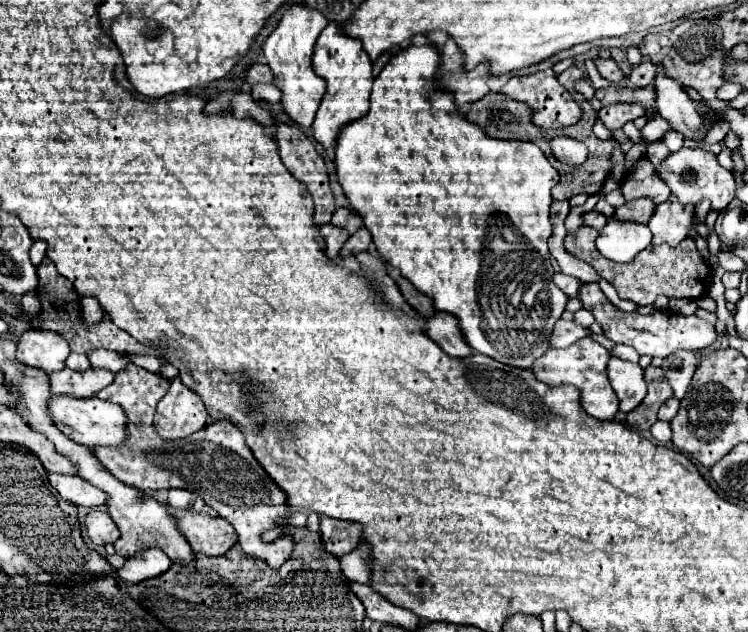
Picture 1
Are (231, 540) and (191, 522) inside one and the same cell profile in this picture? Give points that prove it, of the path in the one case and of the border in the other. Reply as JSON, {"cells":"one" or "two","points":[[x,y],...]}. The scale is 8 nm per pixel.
{"cells":"one","points":[[210,539]]}

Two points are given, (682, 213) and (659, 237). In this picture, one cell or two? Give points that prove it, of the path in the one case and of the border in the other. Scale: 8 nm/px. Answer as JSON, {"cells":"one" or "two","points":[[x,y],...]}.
{"cells":"one","points":[[671,224]]}

